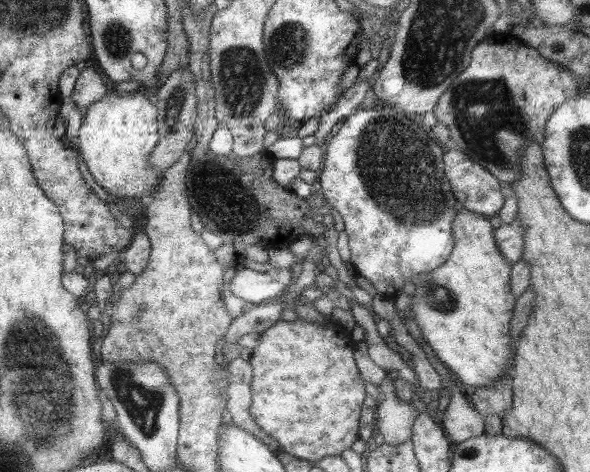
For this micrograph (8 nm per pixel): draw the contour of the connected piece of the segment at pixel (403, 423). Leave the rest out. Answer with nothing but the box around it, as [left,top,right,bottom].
[374,371,420,446]

